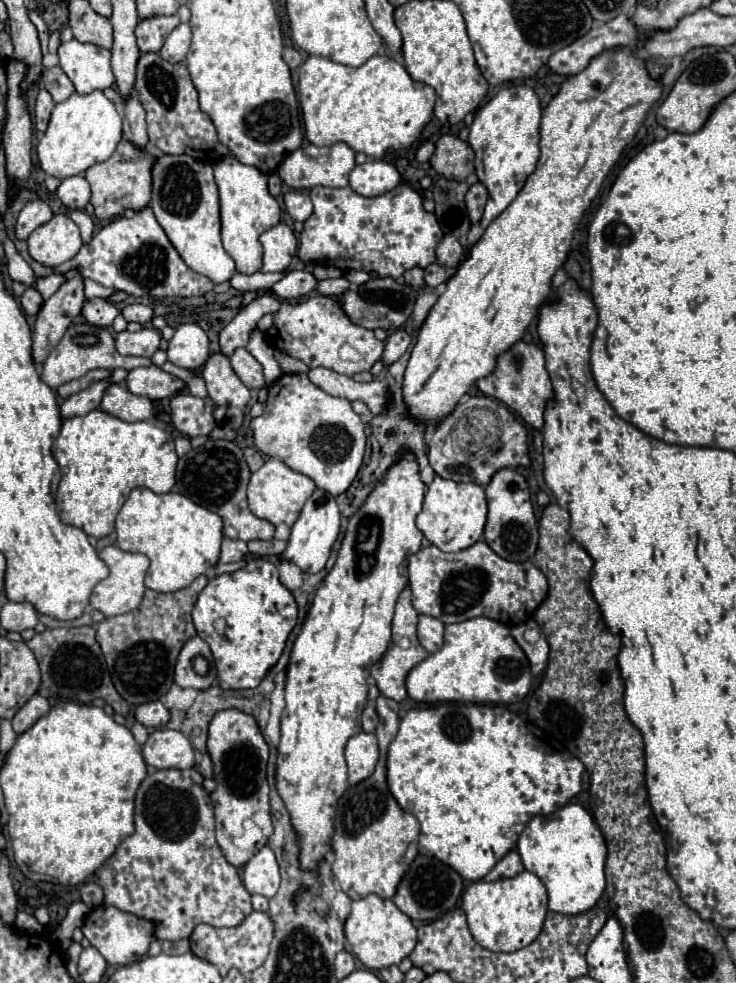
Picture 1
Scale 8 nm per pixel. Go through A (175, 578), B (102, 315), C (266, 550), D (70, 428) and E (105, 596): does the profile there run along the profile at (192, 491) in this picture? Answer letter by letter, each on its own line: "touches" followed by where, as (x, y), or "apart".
A: touches (204, 508)
B: apart
C: touches (260, 539)
D: touches (175, 473)
E: apart

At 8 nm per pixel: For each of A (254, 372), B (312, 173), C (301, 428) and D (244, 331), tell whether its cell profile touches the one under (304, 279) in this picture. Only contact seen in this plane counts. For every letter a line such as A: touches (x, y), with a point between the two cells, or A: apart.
A: apart
B: apart
C: apart
D: touches (274, 294)

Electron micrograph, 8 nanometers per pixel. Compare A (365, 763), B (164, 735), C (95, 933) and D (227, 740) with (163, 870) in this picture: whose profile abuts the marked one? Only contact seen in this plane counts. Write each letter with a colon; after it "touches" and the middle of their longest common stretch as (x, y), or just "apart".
A: apart
B: touches (173, 768)
C: touches (134, 914)
D: touches (215, 835)

